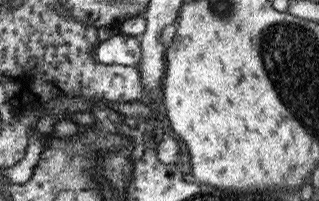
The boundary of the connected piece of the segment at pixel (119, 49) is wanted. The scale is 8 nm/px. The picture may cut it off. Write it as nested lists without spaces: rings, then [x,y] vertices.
[[[121,35],[106,36],[92,50],[95,62],[103,65],[122,65],[137,67],[141,61],[141,49],[138,38]]]

